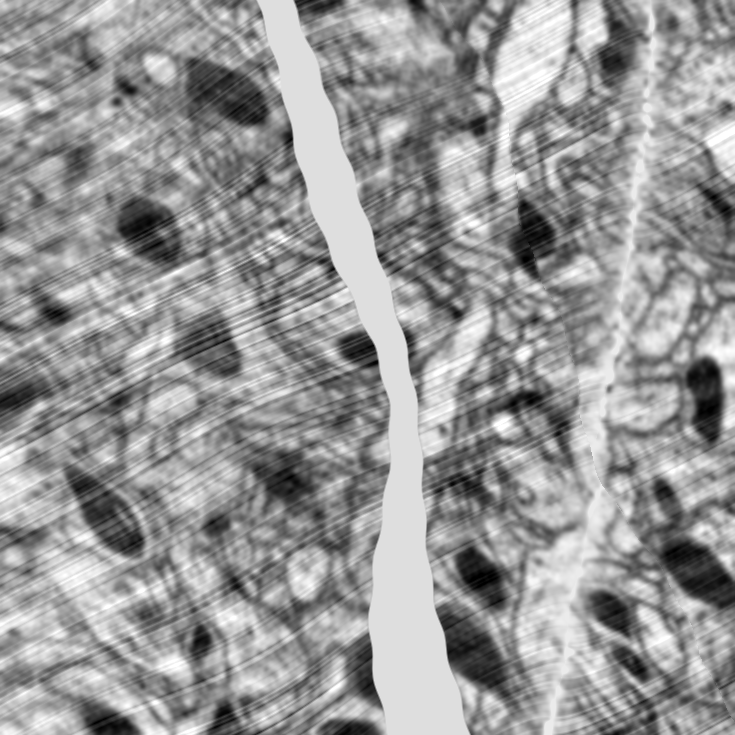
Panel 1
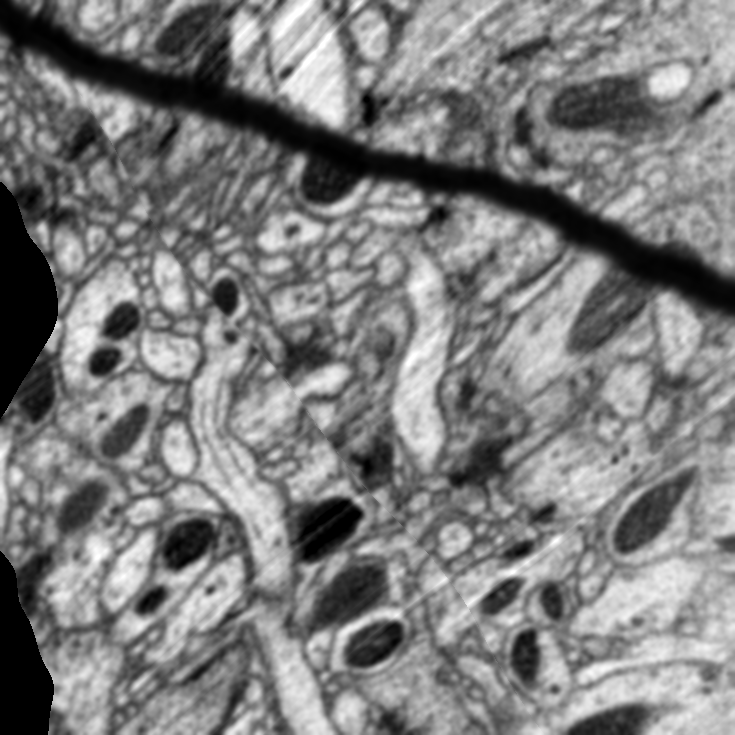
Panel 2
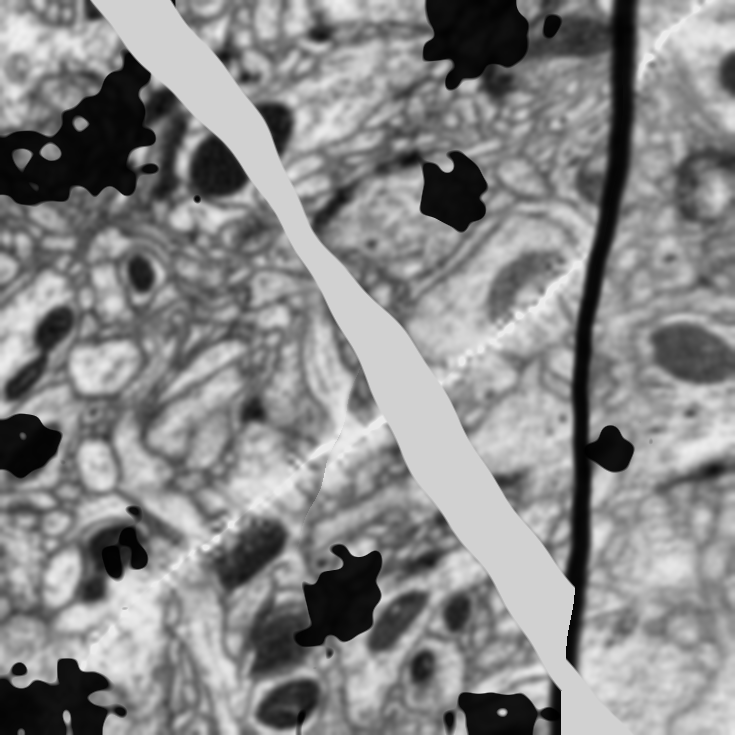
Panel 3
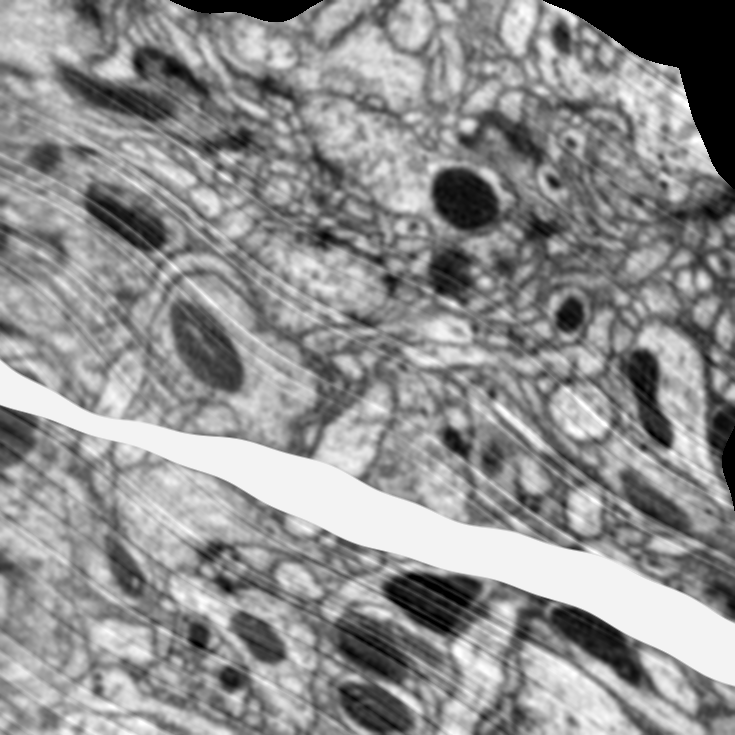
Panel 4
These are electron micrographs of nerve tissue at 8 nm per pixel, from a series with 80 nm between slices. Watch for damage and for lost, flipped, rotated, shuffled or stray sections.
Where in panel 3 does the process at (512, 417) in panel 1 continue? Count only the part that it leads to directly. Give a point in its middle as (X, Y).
(217, 355)

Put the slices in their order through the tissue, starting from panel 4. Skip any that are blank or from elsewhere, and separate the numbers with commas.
4, 3, 2, 1

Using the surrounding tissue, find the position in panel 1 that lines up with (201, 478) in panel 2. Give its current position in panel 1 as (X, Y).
(603, 553)

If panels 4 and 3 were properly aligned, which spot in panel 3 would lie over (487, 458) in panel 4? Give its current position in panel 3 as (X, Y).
(216, 422)

